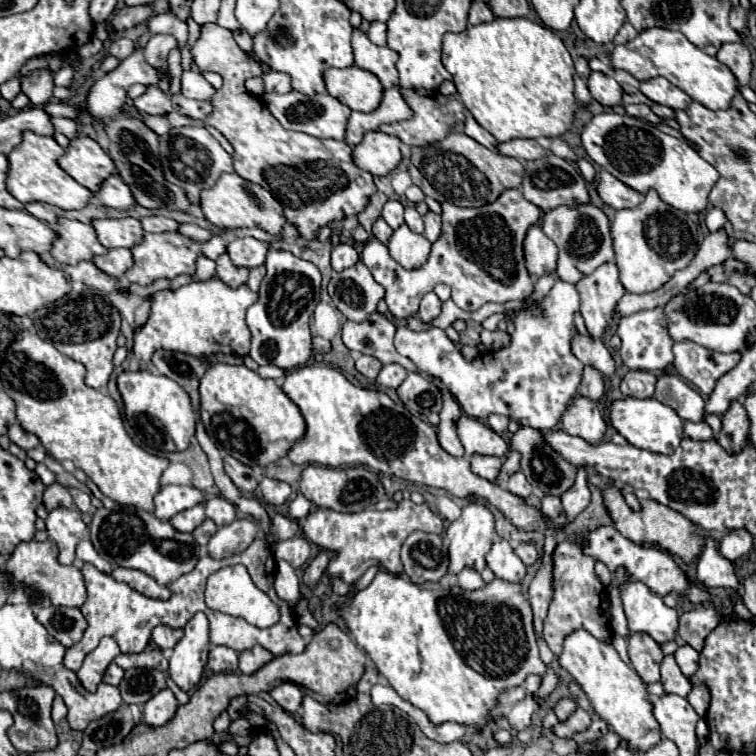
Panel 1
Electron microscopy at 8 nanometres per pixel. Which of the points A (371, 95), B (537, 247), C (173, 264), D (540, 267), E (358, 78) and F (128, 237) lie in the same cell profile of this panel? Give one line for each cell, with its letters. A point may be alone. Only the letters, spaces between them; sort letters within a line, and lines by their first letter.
A E
B D
C
F

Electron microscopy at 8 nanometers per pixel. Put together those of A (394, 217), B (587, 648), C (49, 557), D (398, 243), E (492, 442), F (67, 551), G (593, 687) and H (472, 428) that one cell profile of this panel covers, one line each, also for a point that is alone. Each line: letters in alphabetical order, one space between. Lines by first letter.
A
B G
C
D
E H
F

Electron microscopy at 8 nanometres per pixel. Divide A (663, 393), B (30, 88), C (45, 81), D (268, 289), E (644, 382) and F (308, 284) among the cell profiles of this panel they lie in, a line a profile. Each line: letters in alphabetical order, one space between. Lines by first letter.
A
B C
D F
E

